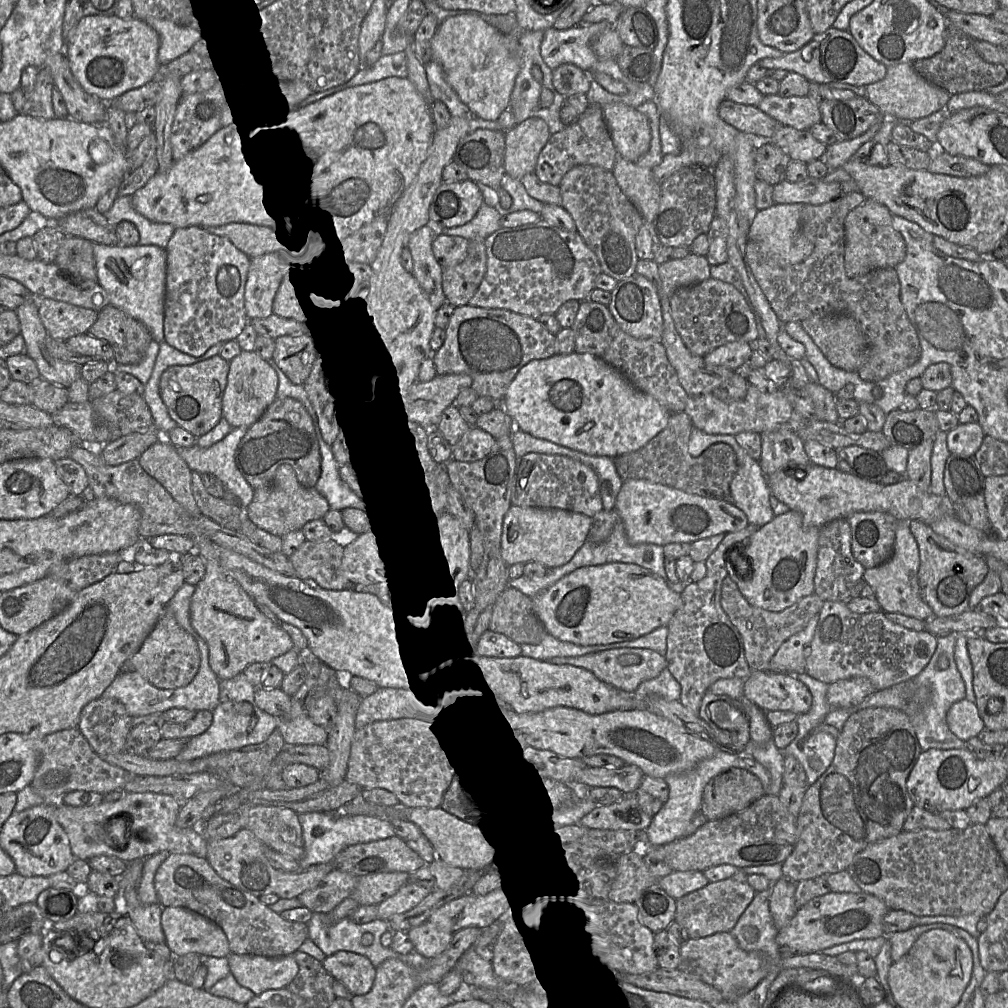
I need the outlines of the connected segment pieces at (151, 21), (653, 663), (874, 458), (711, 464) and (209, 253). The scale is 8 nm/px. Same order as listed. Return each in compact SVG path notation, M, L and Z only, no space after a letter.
M149 17L143 21L156 30L159 35L158 61L161 65L190 51L193 44L203 36L169 20Z
M614 648L574 657L554 657L545 659L553 664L568 664L592 672L599 680L619 690L634 693L638 686L657 677L665 668L667 661L659 653L644 648Z
M851 445L835 451L849 464L850 474L862 480L880 483L888 472L882 455L874 450Z
M683 412L671 413L667 426L641 449L614 458L616 470L623 481L628 479L645 479L671 488L682 490L707 498L722 499L733 504L730 494L731 482L737 475L739 463L732 447L725 443L715 443L704 450L701 455L694 457L689 452L690 434L693 429L691 418Z
M200 226L176 228L167 246L165 247L165 251L166 293L164 302L164 341L181 352L197 357L205 354L211 346L219 342L236 340L238 335L249 323L244 306L244 293L251 258L235 247L235 245L228 238L212 234Z

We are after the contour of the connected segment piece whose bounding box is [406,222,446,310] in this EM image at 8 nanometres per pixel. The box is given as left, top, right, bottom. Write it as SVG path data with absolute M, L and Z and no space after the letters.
M428 224L415 230L408 238L406 247L411 251L413 258L412 275L420 287L427 294L435 310L446 303L442 288L443 268L436 260L432 251L432 242L437 233L433 224Z

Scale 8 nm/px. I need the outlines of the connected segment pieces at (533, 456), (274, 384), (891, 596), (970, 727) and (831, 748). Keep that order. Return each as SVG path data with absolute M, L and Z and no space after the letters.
M534 452L517 457L511 503L568 510L590 517L603 510L598 476L590 466L568 456Z
M243 351L229 361L227 385L222 398L222 416L233 428L249 428L277 399L278 376L269 362L255 351Z
M898 521L892 557L877 567L866 569L863 574L863 579L874 590L874 597L884 613L900 613L922 621L934 616L931 608L923 601L920 594L919 565L919 549L909 530L909 521Z
M962 699L955 702L947 712L947 725L951 732L966 742L985 729L975 702Z
M806 673L795 675L803 682L812 694L812 706L807 713L798 715L798 734L796 738L782 752L784 755L794 756L803 766L807 783L811 785L821 777L831 765L836 749L836 739L825 732L818 730L820 724L824 723L826 715L832 710L827 702L828 684L817 680Z

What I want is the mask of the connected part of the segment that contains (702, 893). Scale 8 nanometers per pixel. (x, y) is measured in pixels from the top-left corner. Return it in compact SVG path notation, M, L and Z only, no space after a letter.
M739 869L727 879L709 882L706 886L675 900L674 921L681 926L687 938L701 938L717 932L732 930L756 894L756 891L748 884L747 876Z

